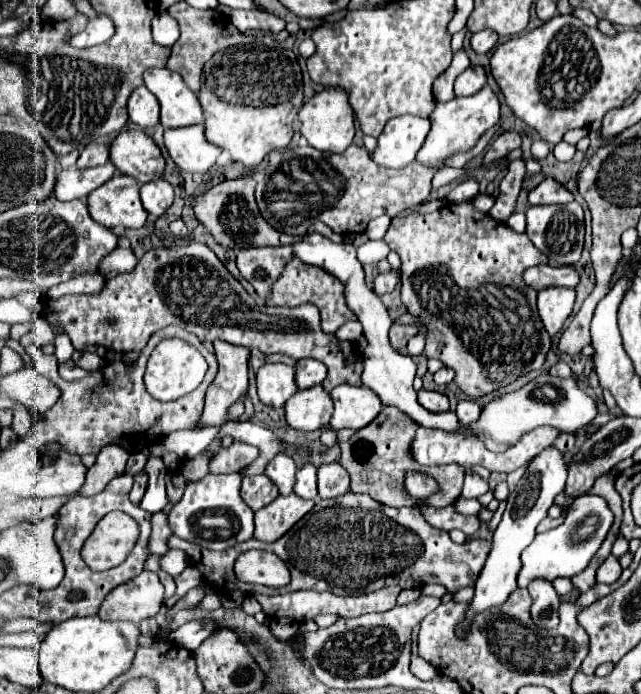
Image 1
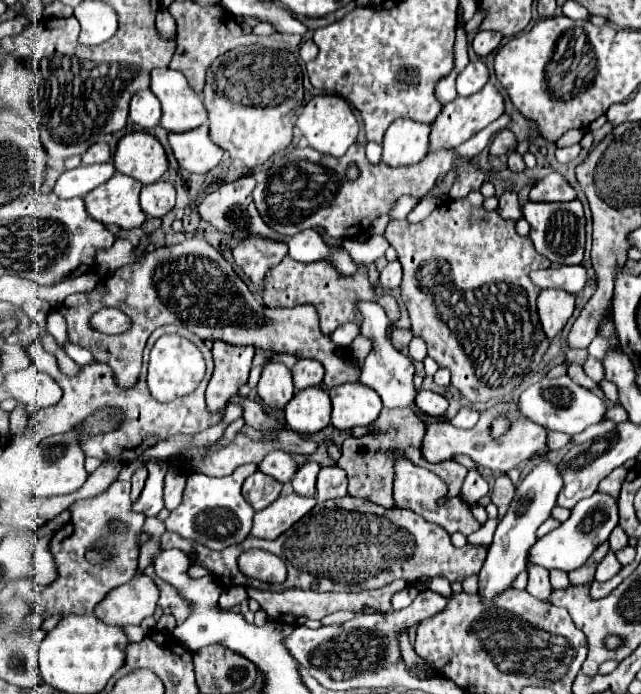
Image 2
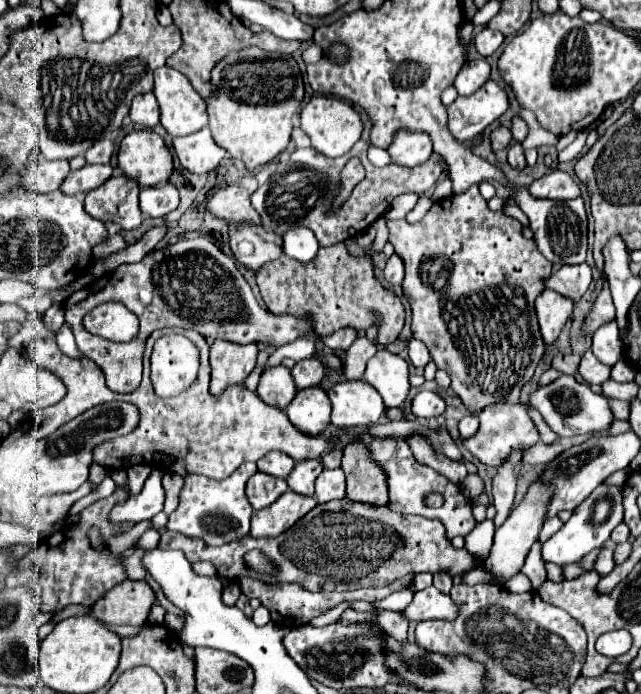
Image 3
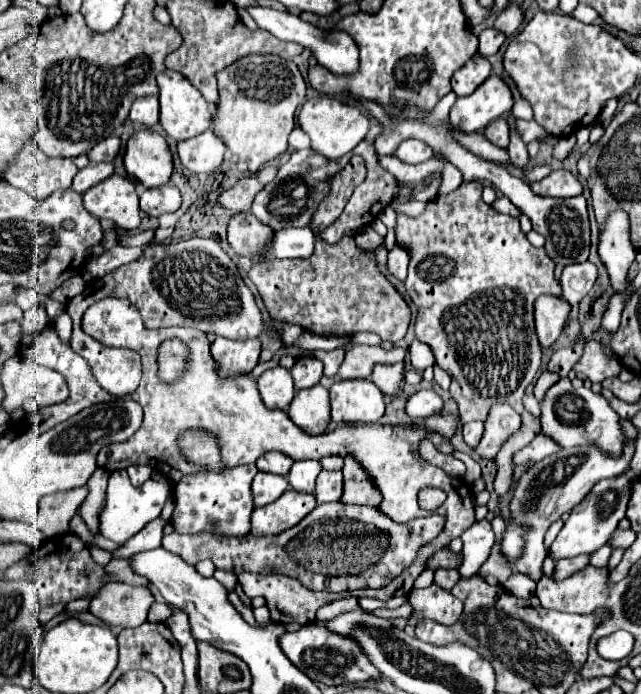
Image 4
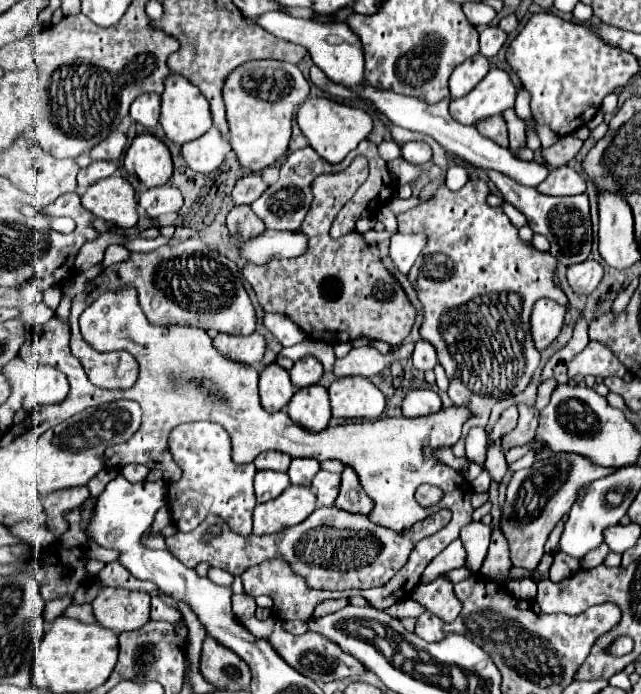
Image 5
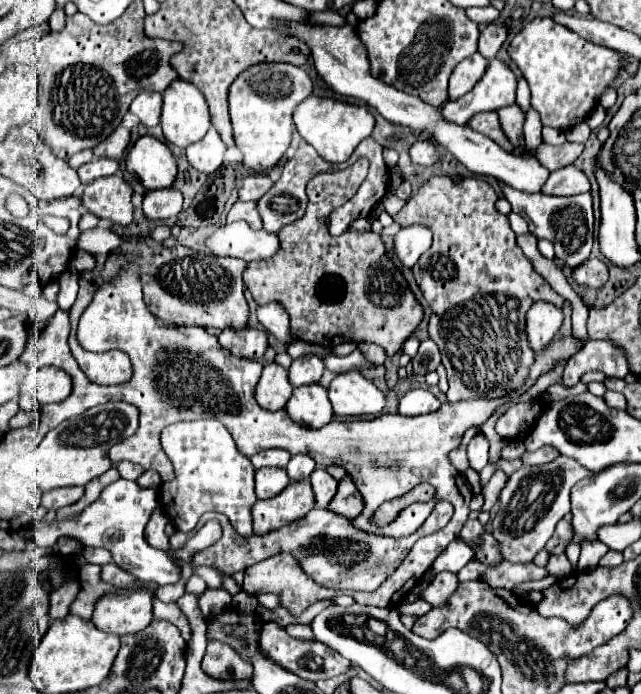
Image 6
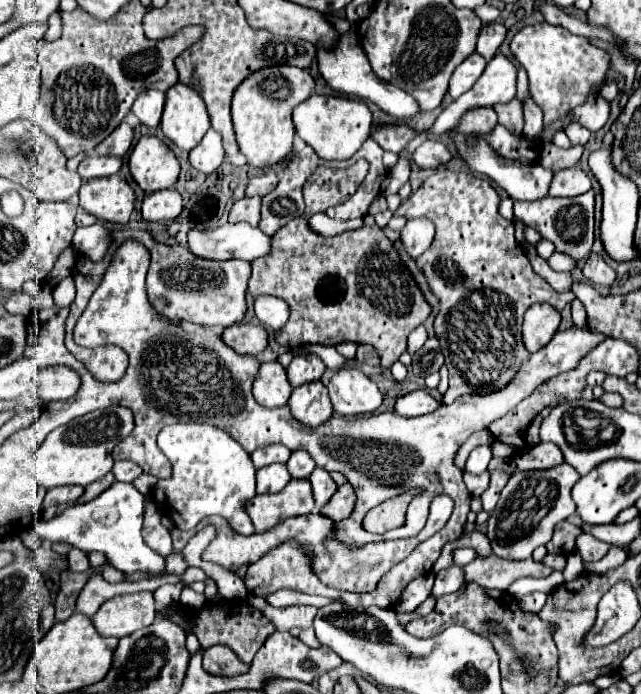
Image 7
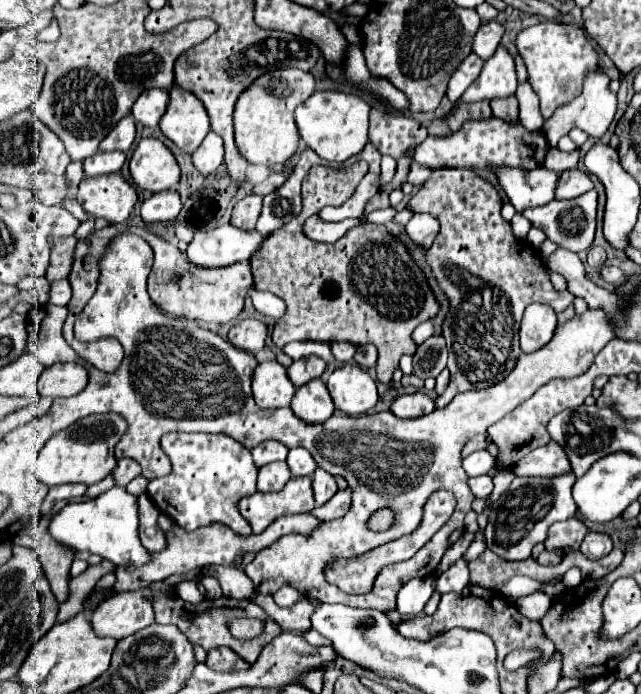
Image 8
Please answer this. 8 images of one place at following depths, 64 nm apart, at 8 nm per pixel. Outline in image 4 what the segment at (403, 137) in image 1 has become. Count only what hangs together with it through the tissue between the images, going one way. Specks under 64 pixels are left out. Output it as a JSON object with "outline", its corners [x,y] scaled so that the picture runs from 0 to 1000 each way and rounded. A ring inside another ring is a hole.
{"outline":[[[630,202],[621,216],[618,216],[618,225],[633,233],[633,236],[652,236],[652,233],[661,233],[661,231],[671,231],[674,228],[674,213],[655,202]]]}

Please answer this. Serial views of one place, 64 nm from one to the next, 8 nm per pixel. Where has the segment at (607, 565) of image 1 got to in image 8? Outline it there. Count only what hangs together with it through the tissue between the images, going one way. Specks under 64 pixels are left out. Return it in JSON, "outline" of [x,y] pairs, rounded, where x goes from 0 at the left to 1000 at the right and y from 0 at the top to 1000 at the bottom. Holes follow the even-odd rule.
{"outline":[[[927,767],[927,769],[917,769],[905,787],[905,795],[920,804],[920,807],[936,807],[942,804],[942,798],[949,798],[955,793],[955,775],[939,769],[939,767]]]}

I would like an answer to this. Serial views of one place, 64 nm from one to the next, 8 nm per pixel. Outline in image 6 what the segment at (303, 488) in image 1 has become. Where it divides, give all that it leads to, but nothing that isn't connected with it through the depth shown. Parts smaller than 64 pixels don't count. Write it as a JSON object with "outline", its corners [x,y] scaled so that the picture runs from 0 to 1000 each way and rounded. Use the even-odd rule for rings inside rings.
{"outline":[[[462,654],[452,660],[452,669],[446,671],[446,680],[452,692],[480,692],[487,677],[493,674],[493,666],[480,654]]]}

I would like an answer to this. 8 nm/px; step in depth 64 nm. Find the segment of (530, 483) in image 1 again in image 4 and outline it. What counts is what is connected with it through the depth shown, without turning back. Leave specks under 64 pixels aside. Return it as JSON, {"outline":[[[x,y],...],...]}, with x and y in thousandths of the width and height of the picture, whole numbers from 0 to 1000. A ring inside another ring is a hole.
{"outline":[[[808,755],[789,758],[789,769],[783,775],[783,795],[796,810],[811,804],[811,795],[814,795],[814,787],[817,787],[817,775],[814,775],[817,767],[821,767],[817,758],[808,758]]]}

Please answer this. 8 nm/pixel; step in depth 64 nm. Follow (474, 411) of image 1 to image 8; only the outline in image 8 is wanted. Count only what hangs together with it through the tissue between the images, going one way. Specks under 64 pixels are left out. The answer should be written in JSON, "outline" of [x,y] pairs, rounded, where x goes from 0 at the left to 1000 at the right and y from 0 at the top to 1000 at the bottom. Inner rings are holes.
{"outline":[[[746,648],[746,651],[733,654],[730,660],[724,660],[724,677],[730,686],[761,683],[768,671],[771,671],[771,660],[758,648]]]}

